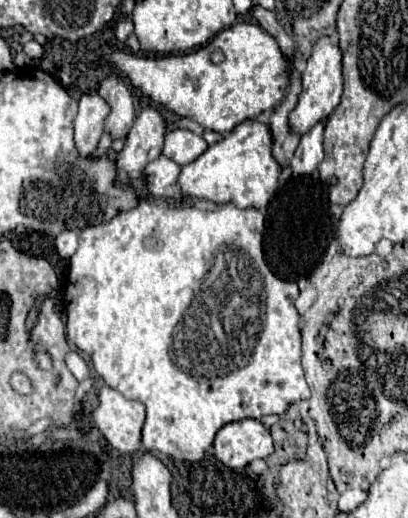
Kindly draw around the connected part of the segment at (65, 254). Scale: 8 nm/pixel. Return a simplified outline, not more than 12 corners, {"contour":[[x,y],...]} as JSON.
{"contour":[[64,230],[56,236],[62,258],[78,248],[78,230]]}

